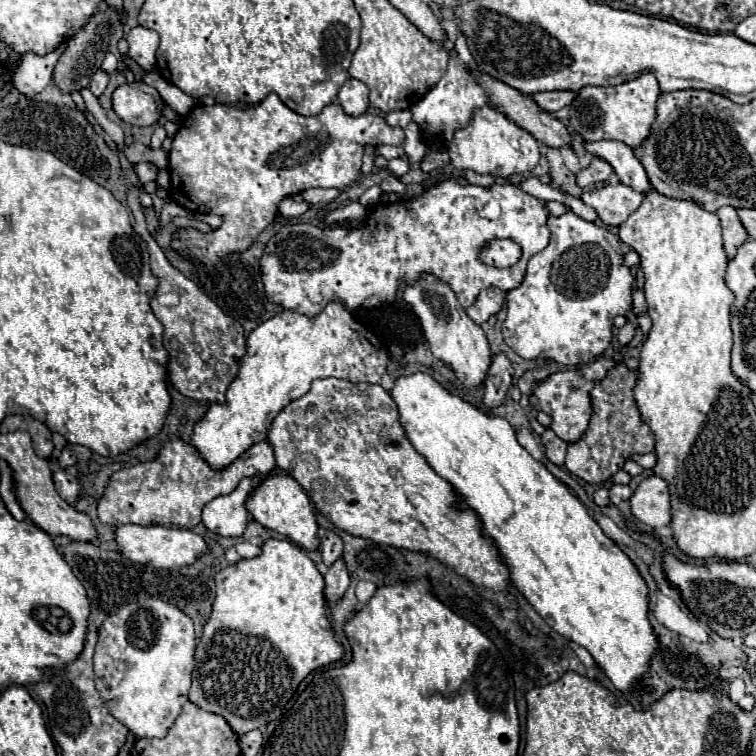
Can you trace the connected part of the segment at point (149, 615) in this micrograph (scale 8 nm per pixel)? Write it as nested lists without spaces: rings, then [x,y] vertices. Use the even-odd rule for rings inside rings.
[[[163,599],[133,601],[109,615],[99,627],[93,663],[97,691],[111,715],[137,737],[165,737],[187,703],[195,647],[193,619]]]

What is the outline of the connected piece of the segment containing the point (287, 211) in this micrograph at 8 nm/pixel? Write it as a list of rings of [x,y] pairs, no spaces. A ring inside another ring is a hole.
[[[285,198],[279,204],[278,212],[285,218],[295,218],[304,214],[310,207],[311,204],[306,201],[298,203],[292,198]]]

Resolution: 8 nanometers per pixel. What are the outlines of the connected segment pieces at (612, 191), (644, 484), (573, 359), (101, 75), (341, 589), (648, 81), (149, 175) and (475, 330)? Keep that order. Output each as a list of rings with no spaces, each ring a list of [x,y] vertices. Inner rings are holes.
[[[617,183],[617,185],[605,185],[595,191],[585,191],[581,199],[585,205],[597,211],[597,217],[605,225],[619,227],[641,205],[643,195],[635,193],[631,187],[623,183]]]
[[[651,475],[643,479],[639,487],[633,491],[629,499],[629,509],[639,523],[651,529],[657,529],[657,527],[669,525],[671,521],[669,499],[671,497],[669,497],[667,483],[661,477]]]
[[[571,211],[561,217],[549,217],[549,245],[531,257],[523,283],[507,293],[507,319],[503,323],[505,343],[523,359],[553,359],[563,365],[583,365],[597,359],[613,337],[615,315],[631,311],[633,275],[623,261],[621,241],[609,229],[589,223]]]
[[[97,69],[97,71],[93,73],[93,77],[91,77],[91,91],[93,91],[93,95],[99,97],[99,95],[105,91],[107,79],[109,79],[109,75],[107,75],[103,69]]]
[[[337,559],[327,575],[325,575],[325,597],[329,603],[341,599],[341,595],[347,591],[349,587],[349,571],[345,567],[345,561],[343,559]]]
[[[651,73],[625,81],[617,87],[583,87],[571,103],[571,125],[585,141],[621,141],[629,147],[639,147],[655,121],[655,103],[661,89]]]
[[[139,163],[137,165],[137,177],[141,183],[149,183],[149,181],[155,181],[159,175],[159,169],[151,163]]]
[[[423,275],[415,285],[405,287],[403,299],[417,313],[417,317],[423,325],[423,333],[425,333],[425,339],[429,343],[431,353],[437,359],[441,359],[445,365],[449,365],[453,369],[455,377],[467,389],[479,387],[487,377],[493,353],[491,353],[491,347],[489,347],[489,341],[487,341],[483,329],[469,319],[469,315],[459,305],[459,301],[457,301],[455,293],[451,291],[451,287],[443,281],[439,281],[437,277]]]

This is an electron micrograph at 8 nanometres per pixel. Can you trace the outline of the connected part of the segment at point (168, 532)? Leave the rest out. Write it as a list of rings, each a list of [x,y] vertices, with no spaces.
[[[119,525],[117,527],[117,541],[123,555],[131,561],[139,561],[143,565],[151,565],[155,569],[179,569],[185,565],[195,563],[205,553],[209,553],[209,545],[205,539],[193,531],[177,529],[177,527],[163,527],[163,525]]]

